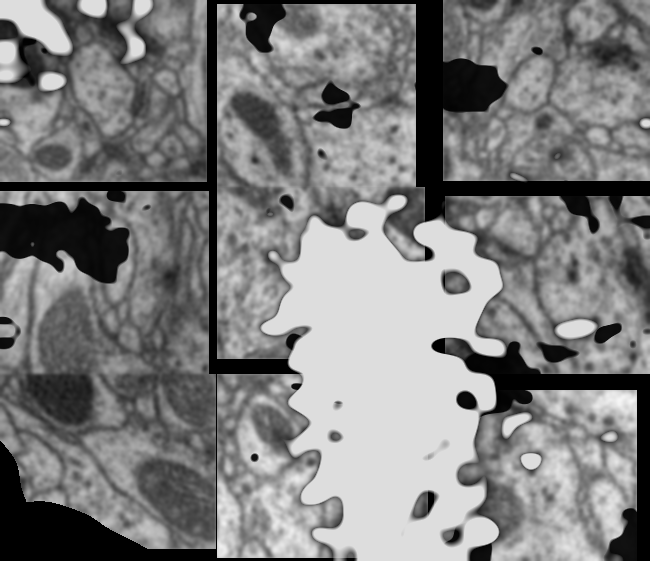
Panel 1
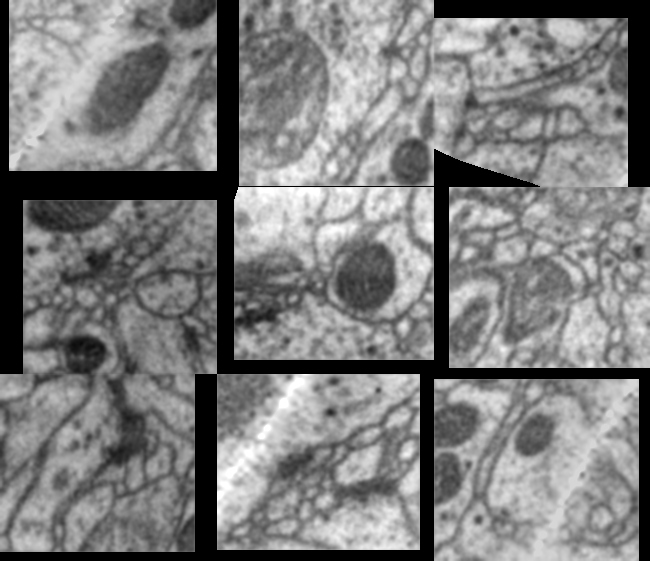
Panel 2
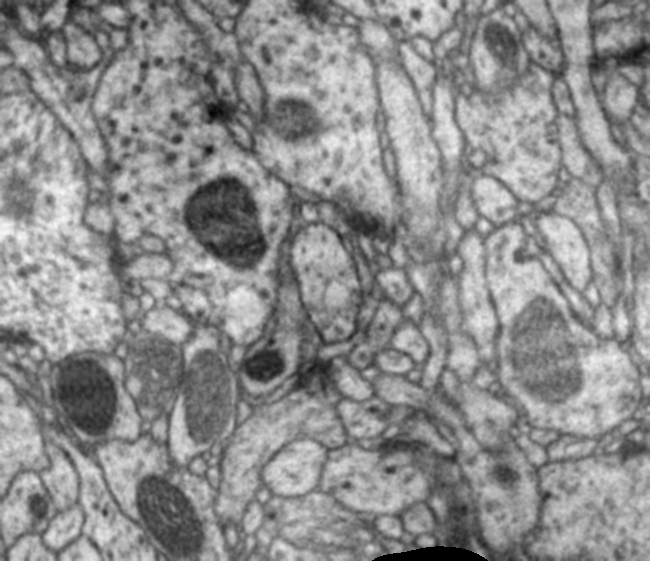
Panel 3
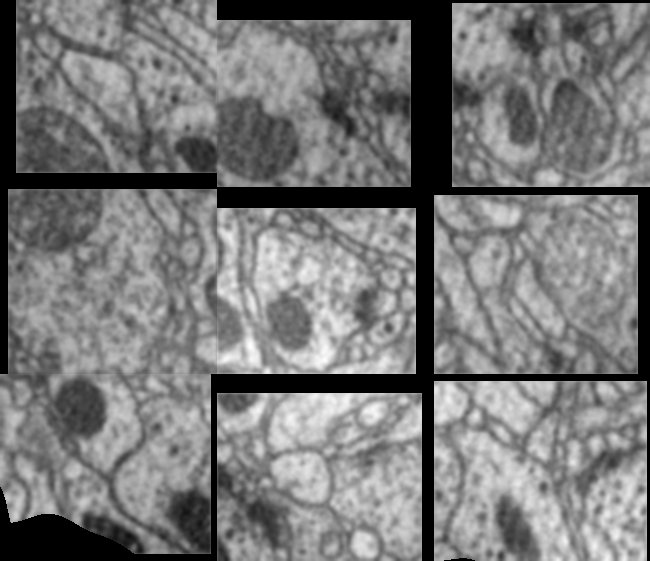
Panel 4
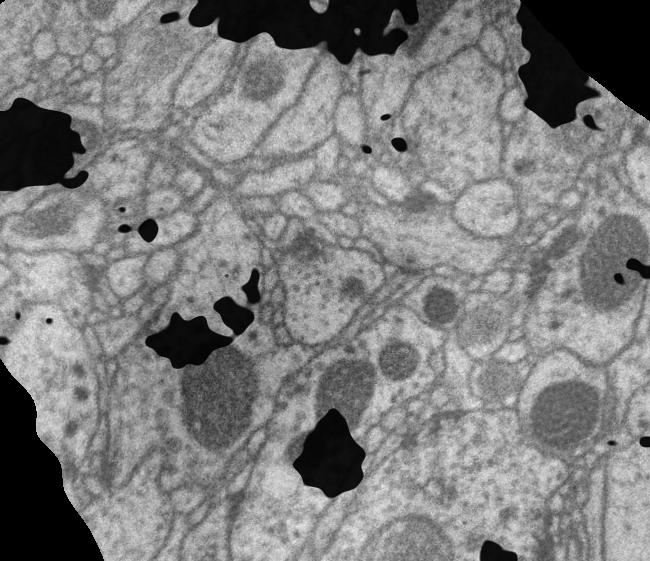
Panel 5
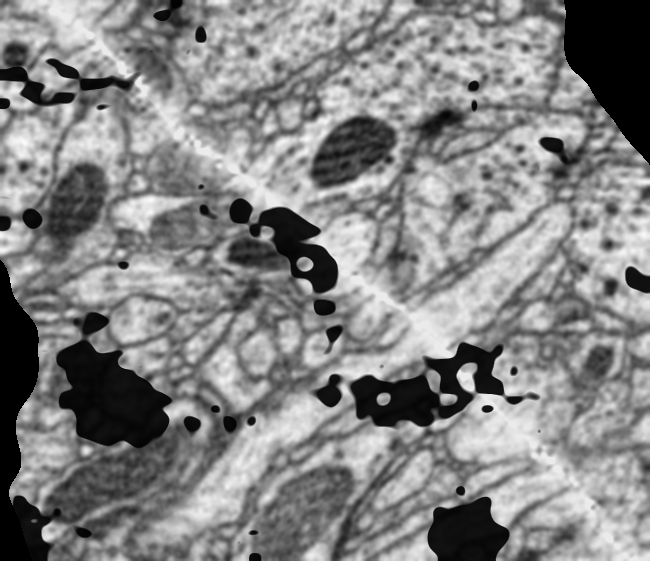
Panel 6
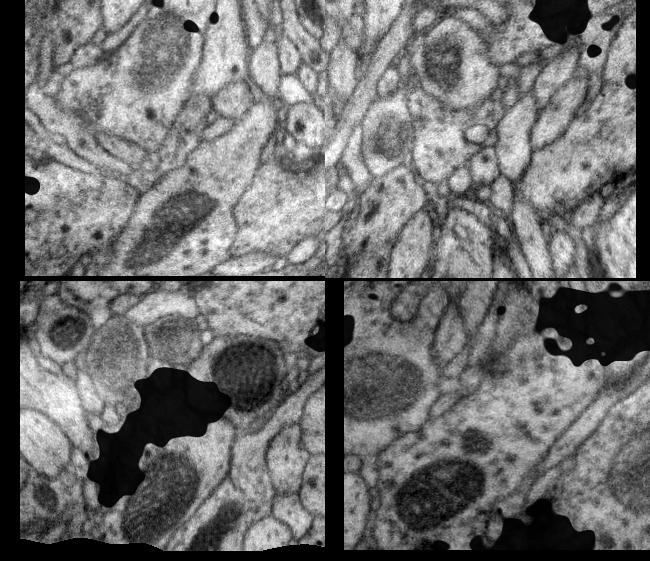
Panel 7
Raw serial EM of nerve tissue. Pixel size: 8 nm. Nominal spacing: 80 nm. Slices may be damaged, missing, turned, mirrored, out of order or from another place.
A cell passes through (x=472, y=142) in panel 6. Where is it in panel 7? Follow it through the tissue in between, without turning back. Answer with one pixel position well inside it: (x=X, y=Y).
(x=452, y=336)

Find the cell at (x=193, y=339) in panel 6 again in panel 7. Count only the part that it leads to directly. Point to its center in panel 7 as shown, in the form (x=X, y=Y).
(x=310, y=124)

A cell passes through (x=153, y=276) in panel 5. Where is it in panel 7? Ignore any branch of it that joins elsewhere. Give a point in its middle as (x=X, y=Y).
(x=565, y=103)

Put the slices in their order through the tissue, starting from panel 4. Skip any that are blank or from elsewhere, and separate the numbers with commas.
4, 2, 5, 7, 1, 3, 6

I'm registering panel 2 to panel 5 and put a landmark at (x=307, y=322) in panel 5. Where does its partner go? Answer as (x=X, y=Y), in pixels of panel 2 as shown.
(x=512, y=496)

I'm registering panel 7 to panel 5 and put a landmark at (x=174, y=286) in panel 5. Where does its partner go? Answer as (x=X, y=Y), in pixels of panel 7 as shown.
(x=576, y=113)

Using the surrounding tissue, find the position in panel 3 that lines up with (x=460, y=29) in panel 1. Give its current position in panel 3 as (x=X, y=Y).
(x=230, y=395)

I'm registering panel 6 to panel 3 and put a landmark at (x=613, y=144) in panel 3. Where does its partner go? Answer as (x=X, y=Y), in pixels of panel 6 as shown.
(x=513, y=512)

